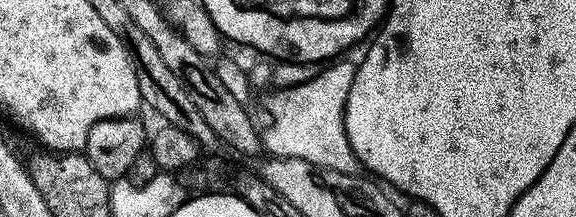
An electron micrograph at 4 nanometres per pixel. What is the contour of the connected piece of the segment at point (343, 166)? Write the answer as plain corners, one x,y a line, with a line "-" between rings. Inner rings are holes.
351,62
345,67
334,64
322,67
325,69
318,76
294,88
285,88
270,98
269,129
263,132
263,148
270,157
303,159
315,166
347,173
358,171
359,161
351,150
345,129
347,92
351,90
351,82
355,82
357,64

